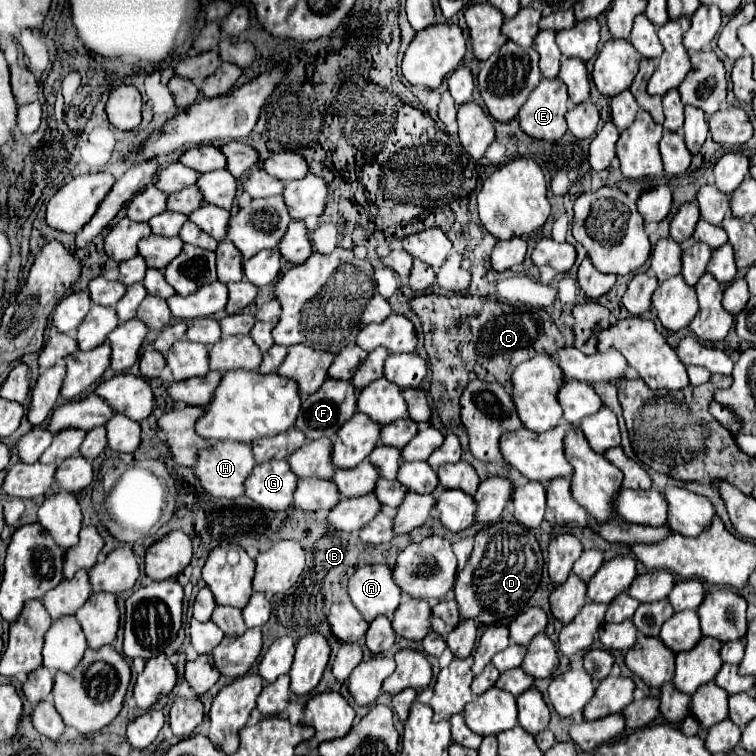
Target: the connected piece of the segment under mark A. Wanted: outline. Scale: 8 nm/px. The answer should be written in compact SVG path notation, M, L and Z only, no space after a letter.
M386 565L356 569L348 581L348 595L368 623L378 615L394 613L400 603L400 589L392 581L392 571Z

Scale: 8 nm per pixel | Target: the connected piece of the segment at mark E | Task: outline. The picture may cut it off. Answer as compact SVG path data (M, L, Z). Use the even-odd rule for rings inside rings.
M558 77L554 79L542 79L540 85L530 93L528 101L520 107L518 111L518 121L524 133L528 133L534 139L546 139L546 141L556 141L566 133L566 115L568 111L568 93L566 93L566 85L562 85L562 81L558 81Z

